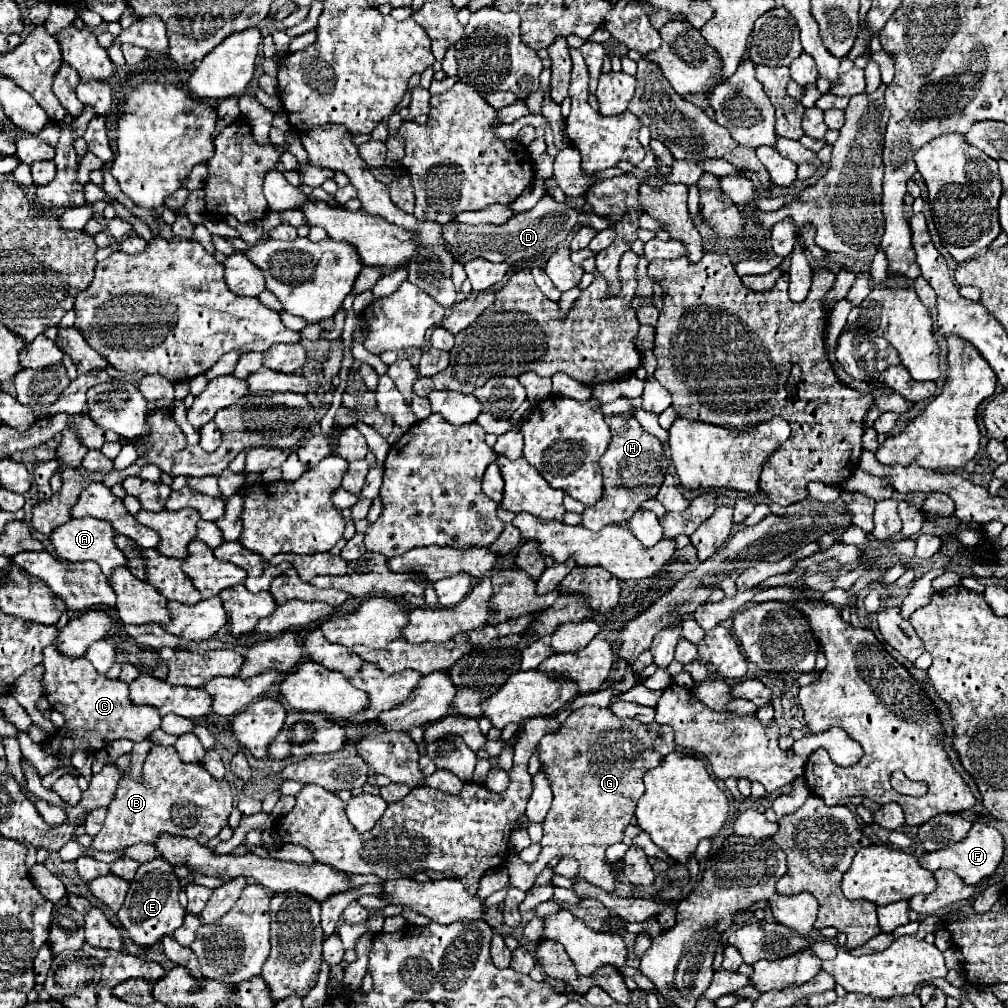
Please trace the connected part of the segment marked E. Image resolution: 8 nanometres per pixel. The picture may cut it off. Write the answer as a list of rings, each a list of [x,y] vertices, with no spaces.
[[[153,859],[153,861],[141,863],[135,873],[135,881],[131,881],[125,903],[117,913],[129,937],[139,945],[153,945],[163,935],[173,935],[173,931],[181,927],[185,917],[185,909],[177,899],[179,893],[181,893],[181,879],[169,861]]]

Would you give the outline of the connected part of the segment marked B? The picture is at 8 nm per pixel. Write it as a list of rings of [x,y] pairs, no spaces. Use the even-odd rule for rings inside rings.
[[[153,745],[141,771],[141,781],[121,777],[115,797],[107,807],[103,829],[93,837],[93,849],[117,851],[135,843],[151,843],[161,831],[193,837],[207,845],[227,825],[233,809],[231,787],[225,779],[215,779],[201,763],[183,763],[173,747]]]

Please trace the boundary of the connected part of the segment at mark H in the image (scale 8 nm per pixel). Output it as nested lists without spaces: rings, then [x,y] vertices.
[[[615,413],[607,415],[605,421],[611,429],[611,443],[599,461],[603,469],[603,497],[595,505],[585,507],[585,511],[581,513],[581,525],[593,531],[599,531],[609,523],[625,523],[627,517],[631,517],[643,501],[655,497],[669,465],[659,439],[649,435],[637,419],[633,419],[631,415]]]

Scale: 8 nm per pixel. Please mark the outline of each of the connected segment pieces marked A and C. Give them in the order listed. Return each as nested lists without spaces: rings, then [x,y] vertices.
[[[81,517],[81,519],[71,519],[65,525],[55,527],[55,531],[51,533],[49,541],[53,543],[57,555],[61,559],[67,561],[95,561],[105,577],[111,577],[111,573],[117,567],[127,565],[127,557],[119,551],[119,547],[115,545],[115,529],[111,529],[111,525],[107,525],[107,521],[99,521],[95,517]]]
[[[47,645],[47,649],[43,649],[43,665],[43,685],[49,707],[65,715],[65,725],[51,739],[47,753],[61,759],[65,765],[69,765],[67,757],[73,749],[95,753],[119,737],[143,741],[161,725],[161,715],[157,709],[131,705],[129,685],[121,679],[101,677],[85,657],[63,657],[55,645]]]

